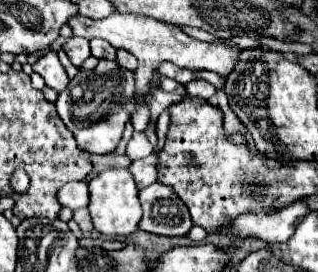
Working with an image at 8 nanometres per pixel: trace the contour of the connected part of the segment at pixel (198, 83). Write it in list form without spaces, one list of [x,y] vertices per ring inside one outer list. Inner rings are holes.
[[[193,80],[193,82],[185,84],[185,88],[187,88],[187,94],[199,96],[199,98],[205,98],[205,100],[209,100],[217,92],[217,88],[213,84],[209,84],[207,80]]]

